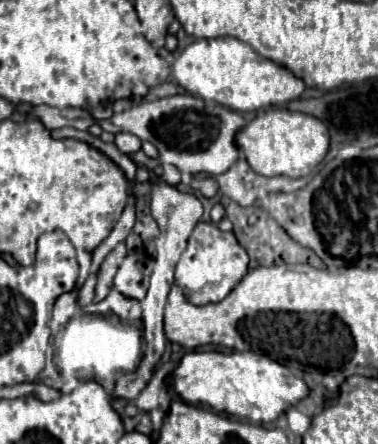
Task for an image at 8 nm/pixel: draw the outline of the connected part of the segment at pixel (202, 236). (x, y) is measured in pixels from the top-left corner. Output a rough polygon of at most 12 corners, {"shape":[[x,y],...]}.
{"shape":[[200,222],[174,284],[220,302],[248,272],[232,232]]}

